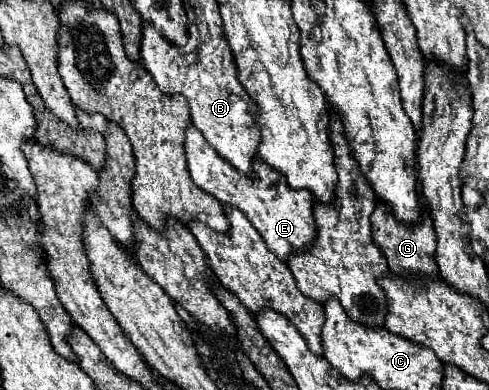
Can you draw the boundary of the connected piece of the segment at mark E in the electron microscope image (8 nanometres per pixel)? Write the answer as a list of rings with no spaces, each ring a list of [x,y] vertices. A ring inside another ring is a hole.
[[[189,124],[185,132],[185,156],[193,182],[207,194],[215,196],[221,204],[237,206],[251,220],[255,230],[263,236],[267,248],[275,252],[277,258],[285,260],[291,252],[299,252],[313,242],[317,228],[313,222],[313,194],[309,190],[293,190],[281,172],[267,166],[257,156],[251,164],[255,170],[251,176],[239,172],[225,158],[221,158],[215,148],[209,146],[209,142],[193,124]]]

